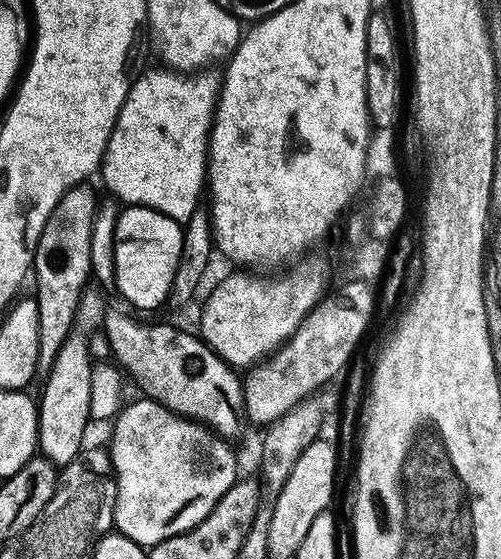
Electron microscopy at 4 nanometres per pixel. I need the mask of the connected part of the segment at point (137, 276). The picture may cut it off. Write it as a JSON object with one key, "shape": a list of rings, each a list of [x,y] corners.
{"shape":[[[141,206],[124,208],[115,235],[115,279],[120,293],[139,309],[168,304],[183,255],[184,226],[157,211]]]}

